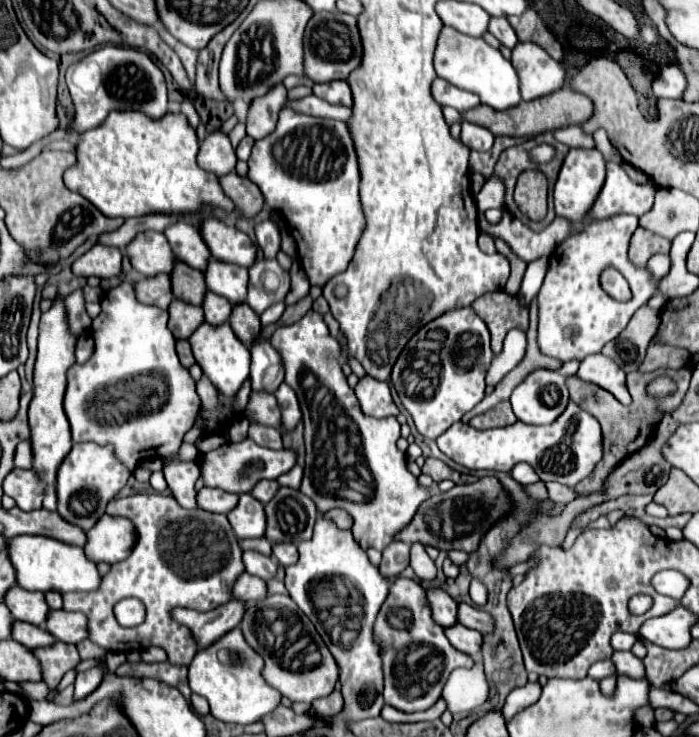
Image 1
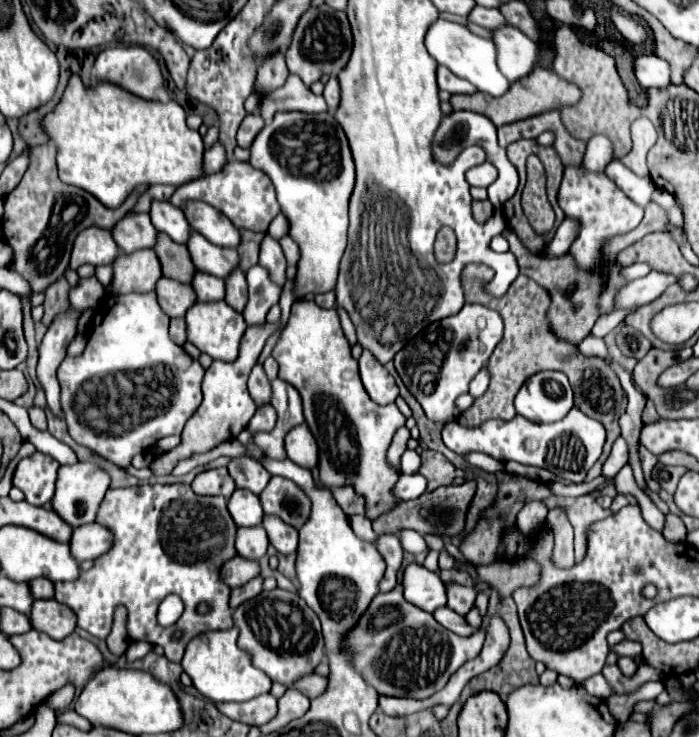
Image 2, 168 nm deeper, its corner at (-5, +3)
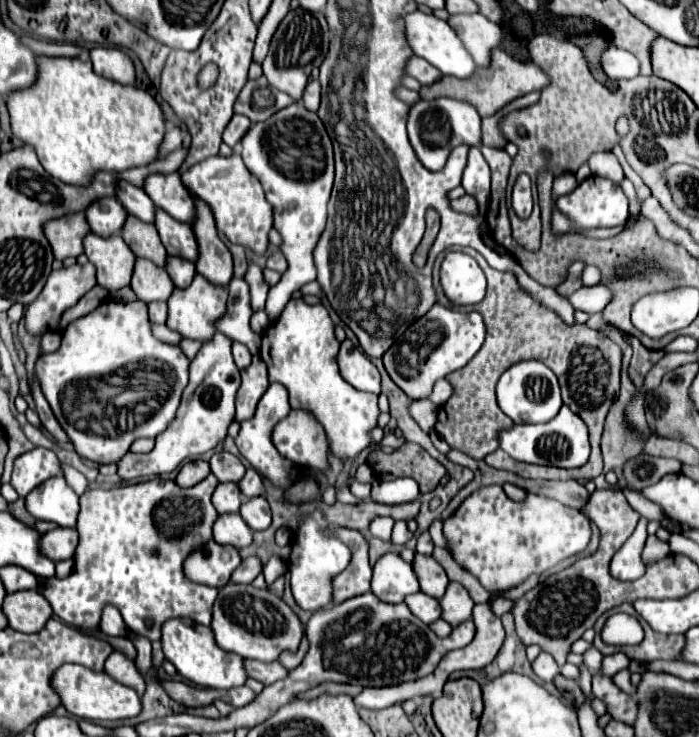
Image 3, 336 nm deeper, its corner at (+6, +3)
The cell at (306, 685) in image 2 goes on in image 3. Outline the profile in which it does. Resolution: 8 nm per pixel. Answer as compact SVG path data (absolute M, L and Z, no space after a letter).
M243 659L243 663L245 663L245 673L249 677L261 681L263 685L271 685L271 683L283 679L285 673L287 673L287 669L277 661L263 663L263 661L257 661L257 659Z

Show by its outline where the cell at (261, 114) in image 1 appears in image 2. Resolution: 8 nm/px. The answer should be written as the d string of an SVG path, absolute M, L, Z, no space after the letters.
M280 53L280 57L272 57L272 61L264 61L264 65L260 65L258 75L256 75L256 83L254 83L254 93L258 95L268 95L274 89L282 87L288 79L288 67L284 63L284 53Z

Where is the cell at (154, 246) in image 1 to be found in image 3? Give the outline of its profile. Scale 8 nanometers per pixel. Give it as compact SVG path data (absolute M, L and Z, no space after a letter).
M101 197L85 209L85 217L89 223L89 229L101 237L109 237L113 233L121 231L121 225L127 217L127 211L115 197Z

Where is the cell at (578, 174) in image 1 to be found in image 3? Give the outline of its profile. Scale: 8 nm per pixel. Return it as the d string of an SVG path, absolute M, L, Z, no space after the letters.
M591 175L583 183L577 185L575 191L557 197L557 209L571 219L577 229L595 229L595 227L619 227L629 217L629 199L619 185L605 177Z

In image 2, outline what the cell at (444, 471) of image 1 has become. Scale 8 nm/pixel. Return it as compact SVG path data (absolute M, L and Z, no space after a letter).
M430 449L422 453L422 467L418 473L428 479L428 491L434 491L442 485L450 485L458 475L456 467L442 453Z

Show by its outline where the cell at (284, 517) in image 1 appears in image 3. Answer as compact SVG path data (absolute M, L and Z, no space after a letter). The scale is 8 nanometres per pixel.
M247 469L243 479L239 481L239 489L243 493L243 497L251 499L257 495L265 495L265 487L263 487L263 479L255 469Z

